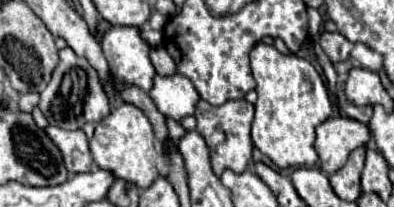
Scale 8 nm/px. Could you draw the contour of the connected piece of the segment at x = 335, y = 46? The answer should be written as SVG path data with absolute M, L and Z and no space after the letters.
M322 31L322 33L320 33L320 45L322 45L324 53L330 57L332 63L338 63L338 61L348 59L350 51L354 49L354 43L348 41L348 39L346 39L342 33L338 33L338 31L334 31L334 33Z

